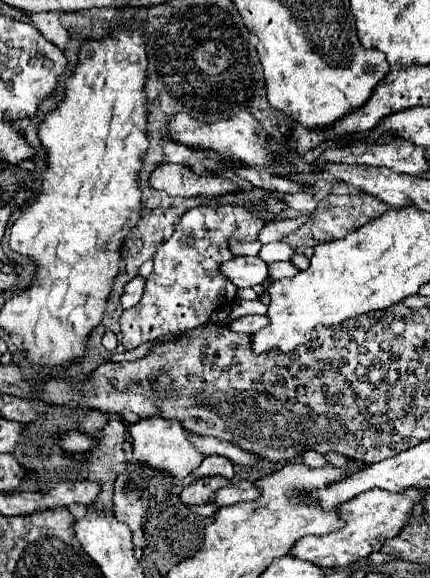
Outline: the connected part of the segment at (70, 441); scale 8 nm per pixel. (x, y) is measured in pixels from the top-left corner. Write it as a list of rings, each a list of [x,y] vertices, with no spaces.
[[[66,432],[66,436],[62,436],[62,440],[60,440],[60,446],[70,454],[88,452],[94,444],[96,444],[96,440],[82,432]]]

